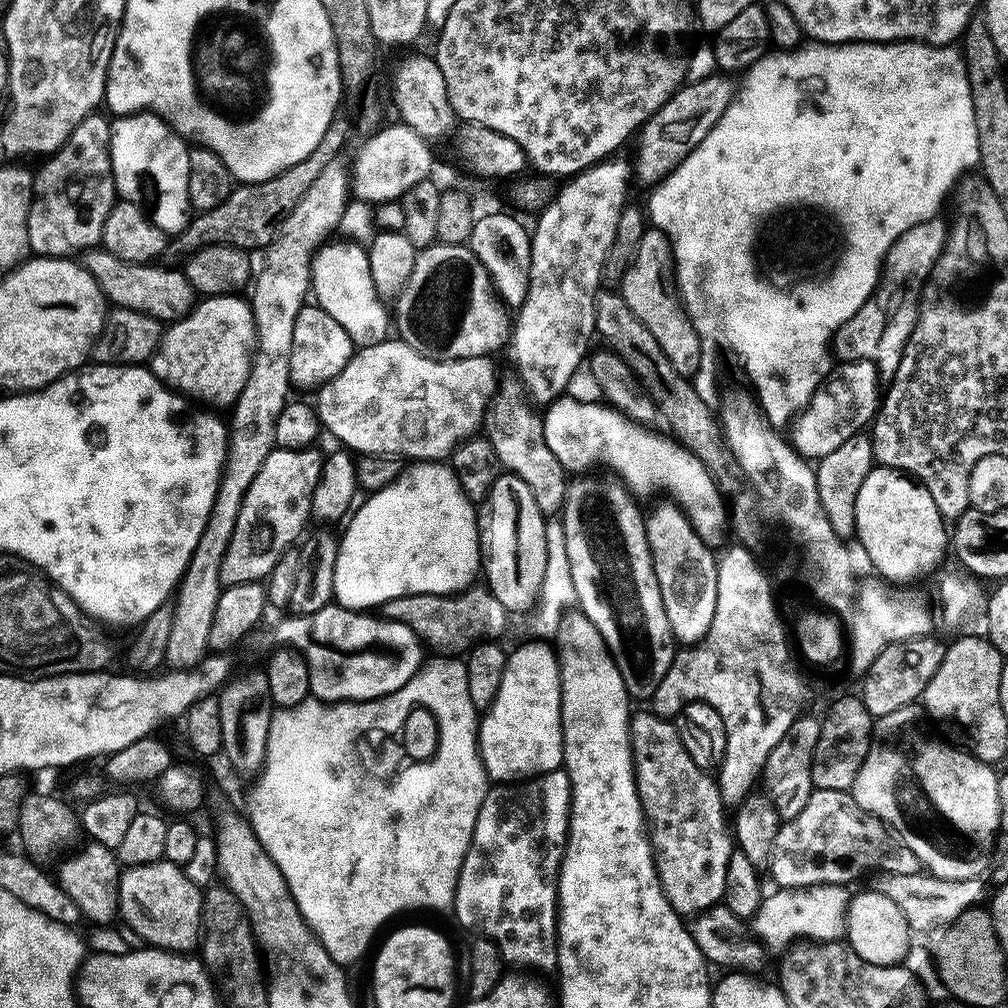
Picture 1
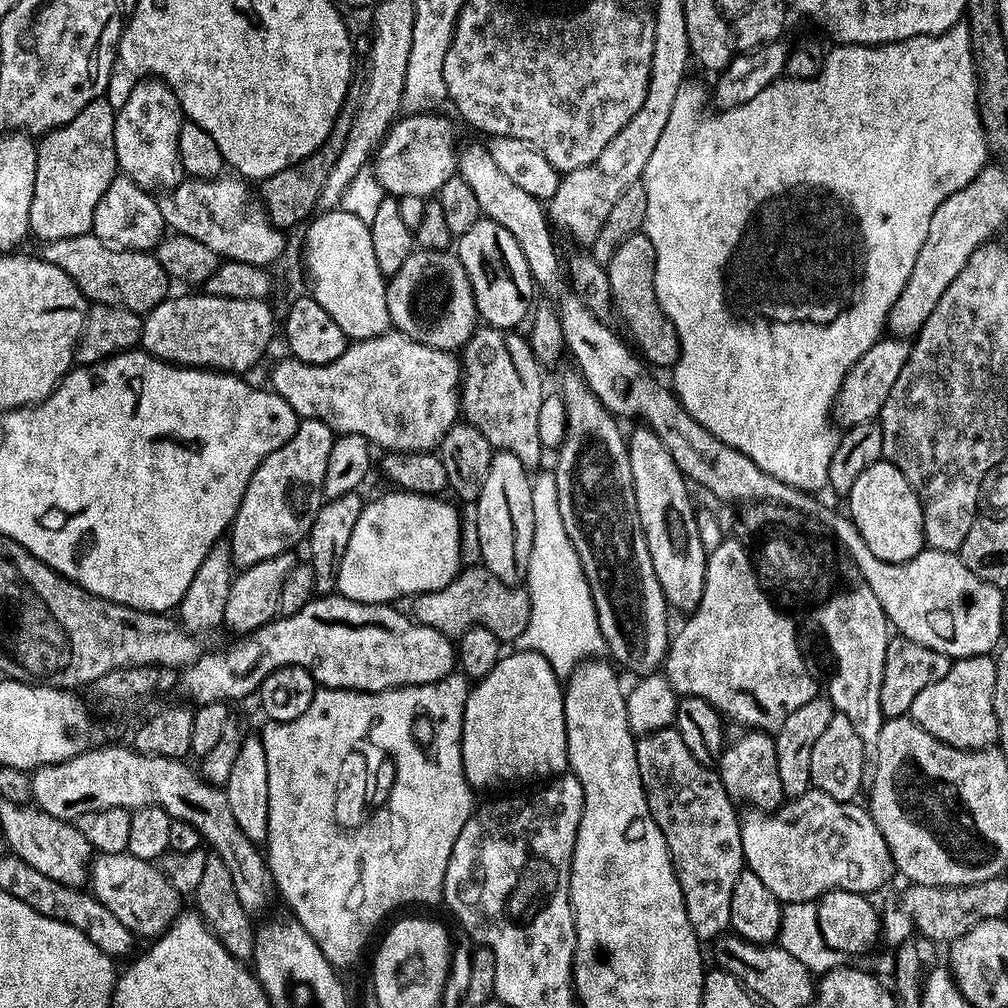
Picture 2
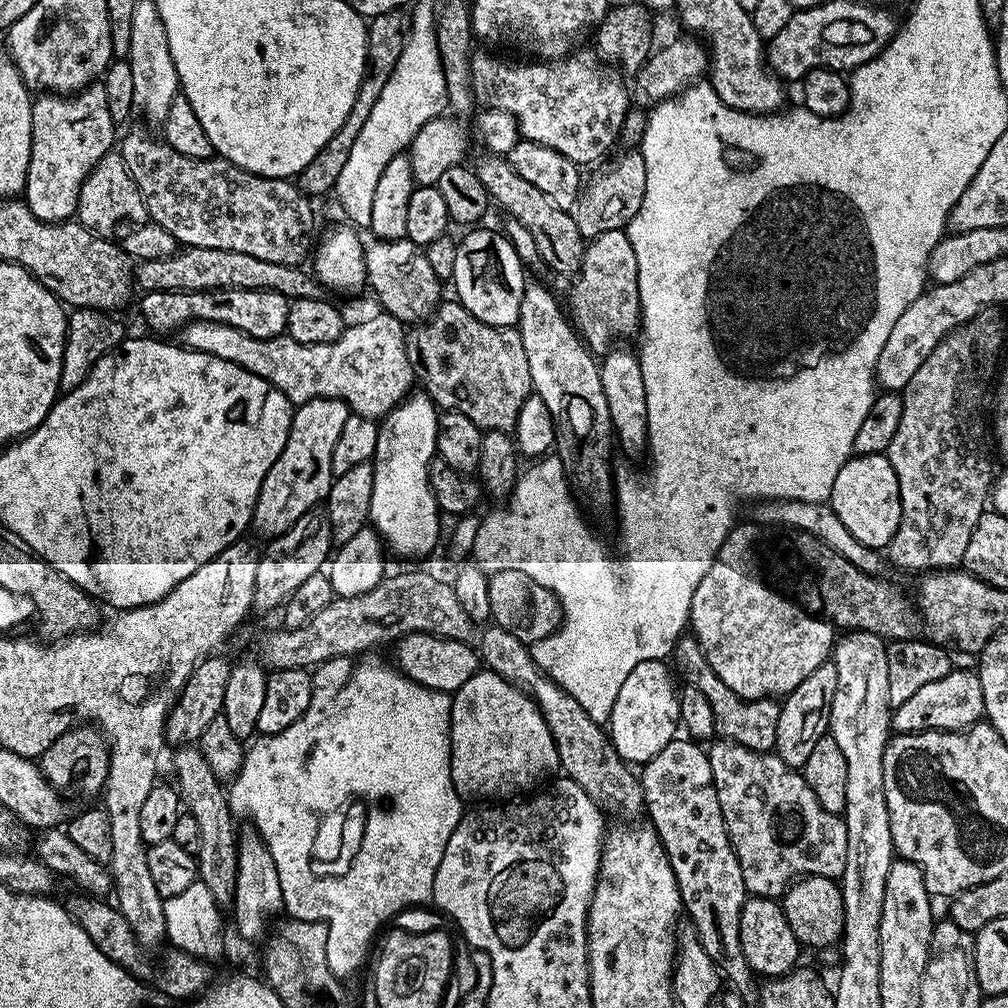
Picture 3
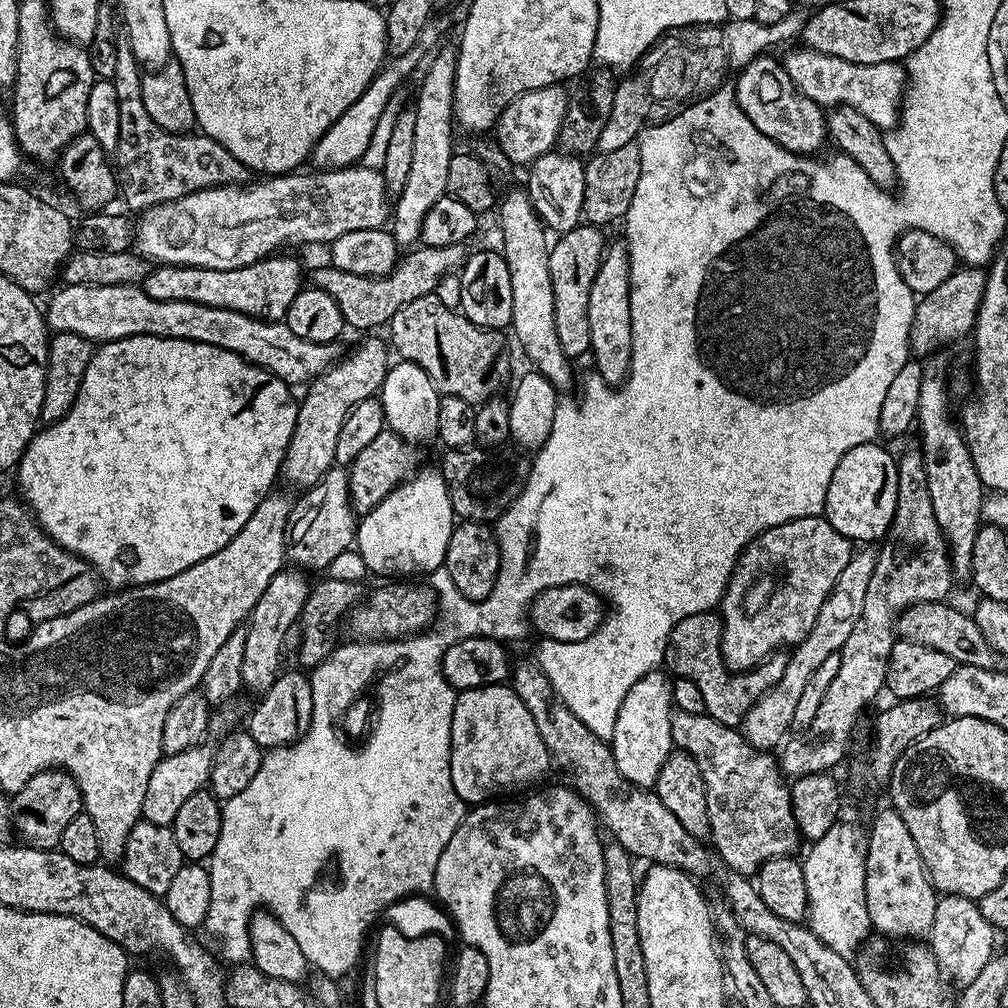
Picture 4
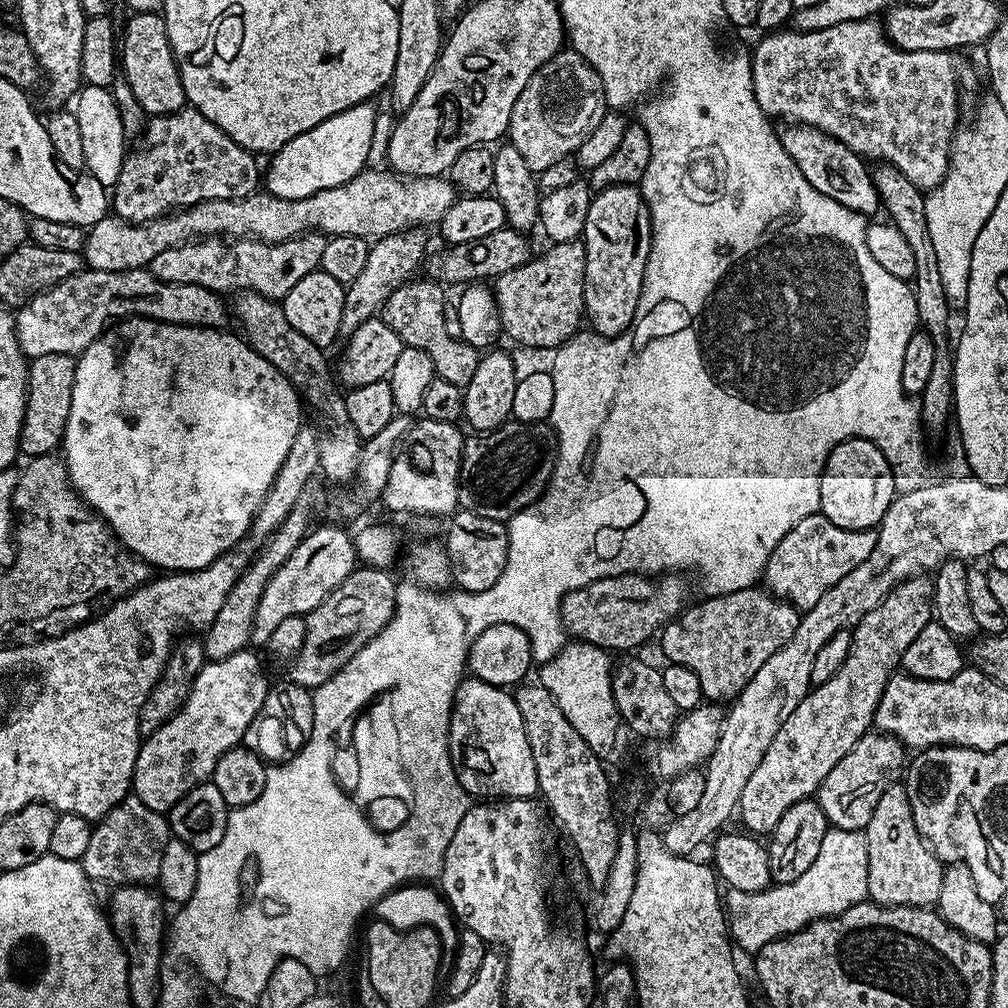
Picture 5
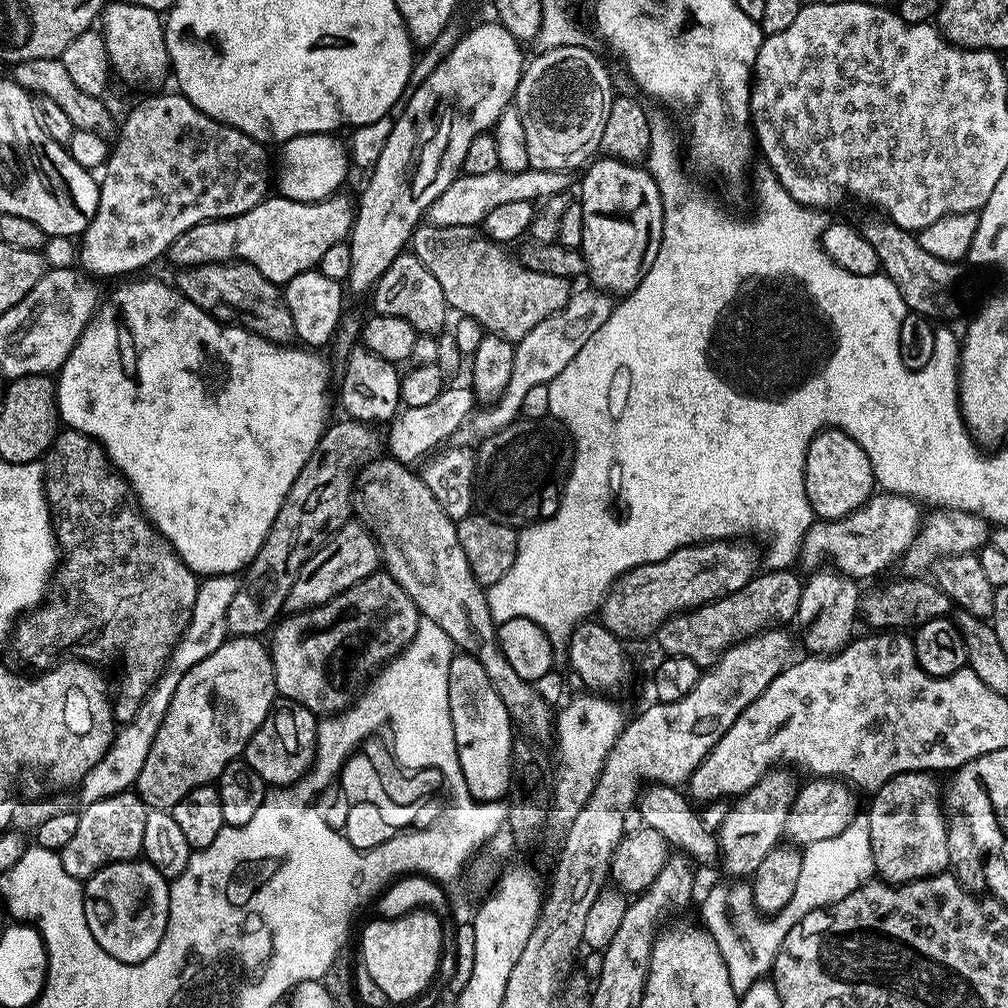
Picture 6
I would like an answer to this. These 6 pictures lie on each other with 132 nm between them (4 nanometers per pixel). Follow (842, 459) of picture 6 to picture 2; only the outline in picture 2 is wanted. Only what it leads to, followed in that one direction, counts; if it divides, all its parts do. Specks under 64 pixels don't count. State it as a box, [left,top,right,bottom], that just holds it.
[846,462,924,564]

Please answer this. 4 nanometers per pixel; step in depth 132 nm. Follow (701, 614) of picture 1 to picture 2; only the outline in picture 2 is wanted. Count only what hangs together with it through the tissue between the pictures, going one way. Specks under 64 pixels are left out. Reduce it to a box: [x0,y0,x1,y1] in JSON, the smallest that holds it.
[627,426,708,614]

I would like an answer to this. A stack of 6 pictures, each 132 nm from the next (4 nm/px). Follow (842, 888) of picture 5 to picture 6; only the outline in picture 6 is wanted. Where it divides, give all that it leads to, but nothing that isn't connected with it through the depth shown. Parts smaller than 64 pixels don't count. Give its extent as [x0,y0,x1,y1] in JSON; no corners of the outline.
[702,814,875,994]

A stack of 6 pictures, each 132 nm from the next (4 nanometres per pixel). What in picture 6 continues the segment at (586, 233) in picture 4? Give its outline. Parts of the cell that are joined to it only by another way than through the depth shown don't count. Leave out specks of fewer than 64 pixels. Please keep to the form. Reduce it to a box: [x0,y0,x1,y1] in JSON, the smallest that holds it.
[410,222,574,342]

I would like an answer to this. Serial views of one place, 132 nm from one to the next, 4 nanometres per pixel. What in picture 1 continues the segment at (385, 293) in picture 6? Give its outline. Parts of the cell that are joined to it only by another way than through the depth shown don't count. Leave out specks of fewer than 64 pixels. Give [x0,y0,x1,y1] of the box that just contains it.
[486,392,570,518]

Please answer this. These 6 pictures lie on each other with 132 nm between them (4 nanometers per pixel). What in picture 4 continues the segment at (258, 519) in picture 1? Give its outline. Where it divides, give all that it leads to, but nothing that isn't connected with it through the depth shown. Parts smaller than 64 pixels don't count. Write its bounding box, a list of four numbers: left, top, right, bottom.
[282,334,390,490]

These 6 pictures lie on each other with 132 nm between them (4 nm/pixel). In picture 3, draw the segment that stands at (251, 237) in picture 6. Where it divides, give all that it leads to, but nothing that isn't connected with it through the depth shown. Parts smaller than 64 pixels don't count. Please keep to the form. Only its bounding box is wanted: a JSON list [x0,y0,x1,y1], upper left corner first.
[139,290,288,338]

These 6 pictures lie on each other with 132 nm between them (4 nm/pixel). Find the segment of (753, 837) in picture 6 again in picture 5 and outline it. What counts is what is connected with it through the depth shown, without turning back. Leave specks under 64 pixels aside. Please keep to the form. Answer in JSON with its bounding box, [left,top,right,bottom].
[738,575,934,834]

